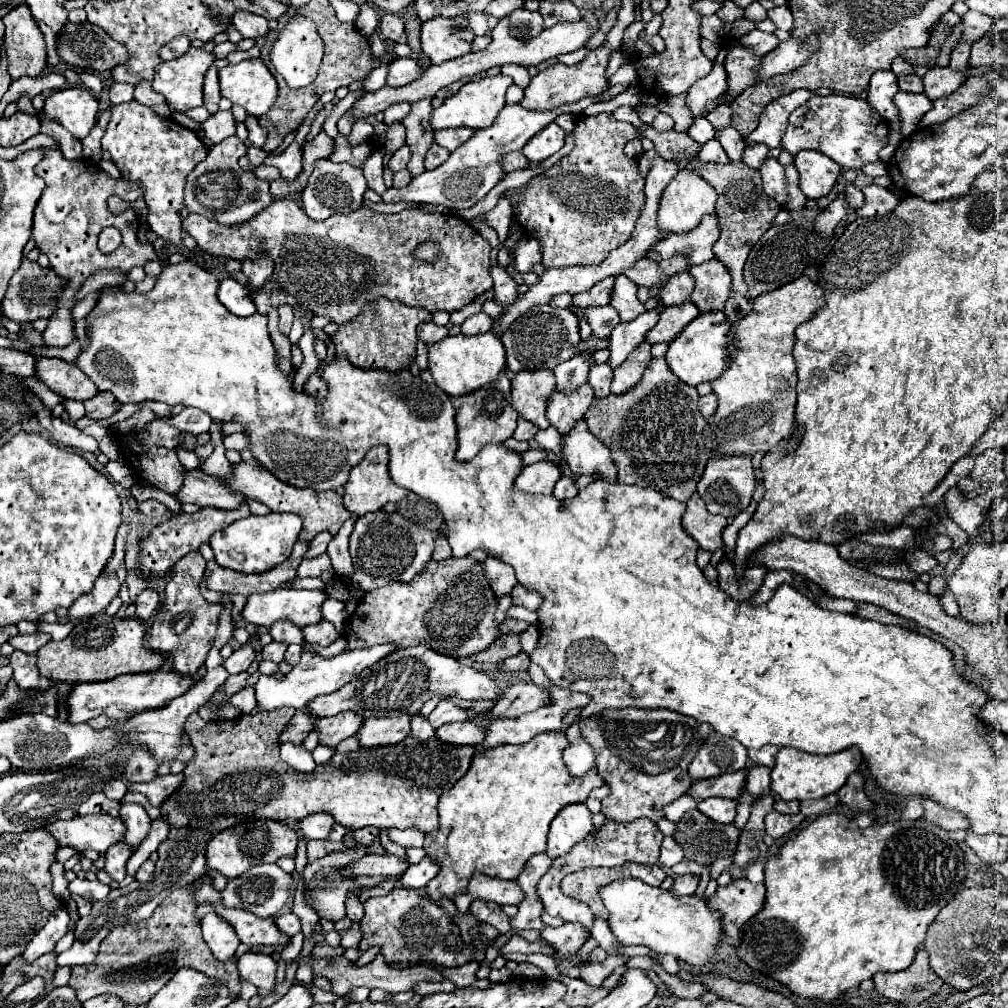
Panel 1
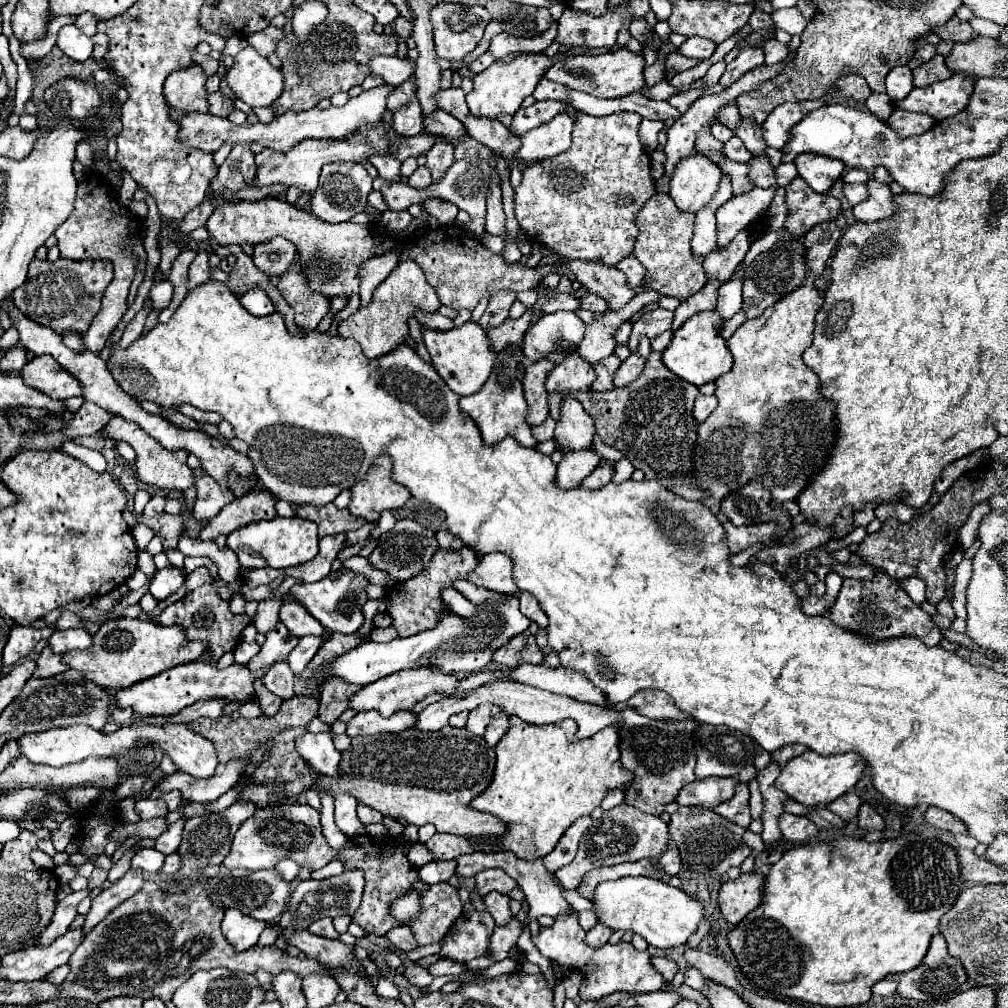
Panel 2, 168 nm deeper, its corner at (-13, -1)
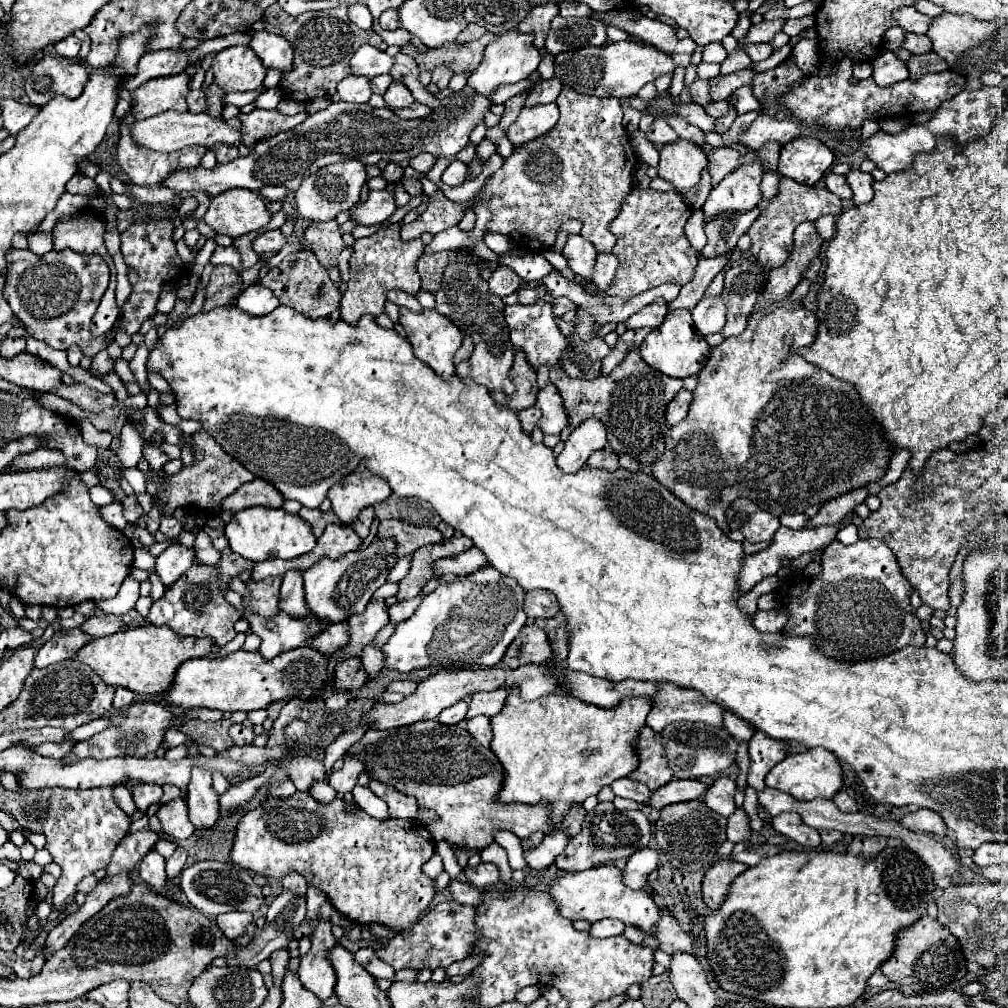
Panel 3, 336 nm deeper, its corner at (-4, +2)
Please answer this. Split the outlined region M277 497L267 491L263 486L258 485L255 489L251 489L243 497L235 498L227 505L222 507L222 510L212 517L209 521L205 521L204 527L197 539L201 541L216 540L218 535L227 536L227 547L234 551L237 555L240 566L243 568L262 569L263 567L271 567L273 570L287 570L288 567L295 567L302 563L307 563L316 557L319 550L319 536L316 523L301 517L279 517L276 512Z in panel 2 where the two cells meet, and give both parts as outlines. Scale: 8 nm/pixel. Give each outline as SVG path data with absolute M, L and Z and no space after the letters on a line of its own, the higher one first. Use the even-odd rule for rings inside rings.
M258 485L243 497L235 498L224 505L218 515L205 521L197 539L216 540L218 535L228 536L232 531L254 521L274 519L277 516L276 502L277 497L274 494Z
M279 517L274 519L254 521L248 526L240 527L227 536L227 547L237 555L243 568L262 569L271 567L273 570L287 570L307 563L316 557L319 550L319 536L316 523L301 517Z

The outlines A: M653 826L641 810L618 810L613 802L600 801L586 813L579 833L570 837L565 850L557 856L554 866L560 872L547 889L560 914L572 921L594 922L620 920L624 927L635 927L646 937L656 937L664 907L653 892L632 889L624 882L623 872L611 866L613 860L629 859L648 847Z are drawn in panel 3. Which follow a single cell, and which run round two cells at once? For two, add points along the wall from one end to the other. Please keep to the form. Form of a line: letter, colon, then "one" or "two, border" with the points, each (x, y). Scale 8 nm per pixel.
A: two, border (608, 864), (584, 869), (560, 873)

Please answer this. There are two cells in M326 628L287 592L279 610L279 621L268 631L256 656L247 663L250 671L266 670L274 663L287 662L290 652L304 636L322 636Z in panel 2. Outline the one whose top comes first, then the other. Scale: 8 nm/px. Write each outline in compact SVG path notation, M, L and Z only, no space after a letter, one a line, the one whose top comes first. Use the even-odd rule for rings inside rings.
M289 592L286 597L283 597L279 610L279 621L286 626L290 635L299 638L310 635L322 636L324 632L327 632L326 628L312 617L308 610L290 597Z
M280 621L276 623L274 629L268 631L266 640L256 656L250 658L247 663L250 671L266 670L274 663L287 662L290 652L299 643L299 637L290 635L285 625Z

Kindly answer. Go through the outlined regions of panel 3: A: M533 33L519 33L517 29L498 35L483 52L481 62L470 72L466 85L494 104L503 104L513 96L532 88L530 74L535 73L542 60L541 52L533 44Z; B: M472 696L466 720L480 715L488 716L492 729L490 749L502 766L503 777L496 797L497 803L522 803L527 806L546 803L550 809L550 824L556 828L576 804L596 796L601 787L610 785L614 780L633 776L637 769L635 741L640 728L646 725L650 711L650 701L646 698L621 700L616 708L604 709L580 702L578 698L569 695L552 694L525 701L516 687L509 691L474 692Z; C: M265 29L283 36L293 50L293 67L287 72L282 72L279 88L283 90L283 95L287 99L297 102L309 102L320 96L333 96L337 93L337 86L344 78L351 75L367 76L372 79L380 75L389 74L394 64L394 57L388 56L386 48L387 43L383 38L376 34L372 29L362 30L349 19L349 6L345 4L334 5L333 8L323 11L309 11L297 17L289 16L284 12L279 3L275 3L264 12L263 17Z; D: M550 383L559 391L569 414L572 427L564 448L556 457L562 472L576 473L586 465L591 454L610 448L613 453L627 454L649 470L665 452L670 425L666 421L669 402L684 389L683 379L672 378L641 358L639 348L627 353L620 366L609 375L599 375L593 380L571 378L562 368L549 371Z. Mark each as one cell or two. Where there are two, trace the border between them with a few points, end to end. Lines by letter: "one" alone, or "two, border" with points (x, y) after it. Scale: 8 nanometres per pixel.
A: two, border (528, 77), (524, 77), (514, 83), (503, 83), (492, 94), (491, 100)
B: two, border (508, 691), (500, 709), (489, 718)
C: two, border (383, 51), (369, 44), (361, 45), (352, 54), (349, 61), (352, 74)
D: two, border (572, 429), (585, 419), (595, 418), (604, 426), (608, 447)

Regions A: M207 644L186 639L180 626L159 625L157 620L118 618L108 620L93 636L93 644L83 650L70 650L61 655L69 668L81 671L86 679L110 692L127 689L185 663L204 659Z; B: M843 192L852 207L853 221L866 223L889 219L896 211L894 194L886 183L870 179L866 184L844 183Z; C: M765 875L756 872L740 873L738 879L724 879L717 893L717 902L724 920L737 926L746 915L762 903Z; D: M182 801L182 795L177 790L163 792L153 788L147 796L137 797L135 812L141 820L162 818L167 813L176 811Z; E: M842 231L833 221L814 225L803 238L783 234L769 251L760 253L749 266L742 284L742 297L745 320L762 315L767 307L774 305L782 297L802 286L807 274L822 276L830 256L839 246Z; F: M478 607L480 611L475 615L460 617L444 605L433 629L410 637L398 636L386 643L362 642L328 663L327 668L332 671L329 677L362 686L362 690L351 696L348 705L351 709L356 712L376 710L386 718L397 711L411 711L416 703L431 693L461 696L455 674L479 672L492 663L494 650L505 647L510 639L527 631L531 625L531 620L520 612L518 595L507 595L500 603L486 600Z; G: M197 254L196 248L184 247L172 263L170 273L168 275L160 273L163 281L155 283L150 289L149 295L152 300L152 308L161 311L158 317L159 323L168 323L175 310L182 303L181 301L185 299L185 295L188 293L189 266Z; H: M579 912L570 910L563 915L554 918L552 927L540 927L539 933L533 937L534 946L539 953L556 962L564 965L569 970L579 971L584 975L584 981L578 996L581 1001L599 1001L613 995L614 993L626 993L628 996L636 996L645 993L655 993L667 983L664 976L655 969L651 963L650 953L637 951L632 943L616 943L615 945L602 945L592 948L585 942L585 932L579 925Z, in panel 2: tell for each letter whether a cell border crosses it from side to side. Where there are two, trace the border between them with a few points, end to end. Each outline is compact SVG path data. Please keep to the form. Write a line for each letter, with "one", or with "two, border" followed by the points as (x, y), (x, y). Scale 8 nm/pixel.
A: one
B: two, border (866, 184), (867, 197), (853, 206)
C: one
D: two, border (146, 797), (161, 798), (166, 803), (168, 812)
E: two, border (803, 238), (802, 243), (805, 248), (804, 263), (807, 273)
F: two, border (454, 674), (430, 666), (419, 666), (398, 670), (362, 686)
G: two, border (163, 280), (167, 279), (171, 283), (172, 296), (169, 300), (170, 302), (161, 311)
H: one

